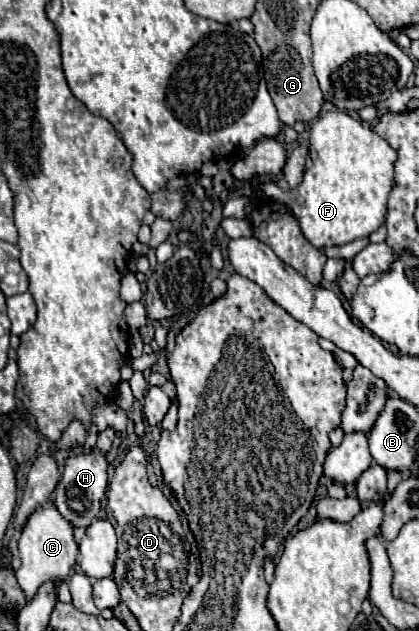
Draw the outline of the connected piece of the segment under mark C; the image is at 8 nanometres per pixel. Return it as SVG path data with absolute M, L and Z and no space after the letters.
M56 506L38 508L28 518L28 522L22 530L18 548L20 548L22 566L16 570L16 580L18 580L18 584L20 584L28 602L30 602L30 598L34 598L34 594L38 592L38 588L44 582L48 582L48 580L58 580L58 582L68 580L70 574L72 574L72 568L76 564L76 554L78 554L78 546L74 542L74 530L60 516Z

